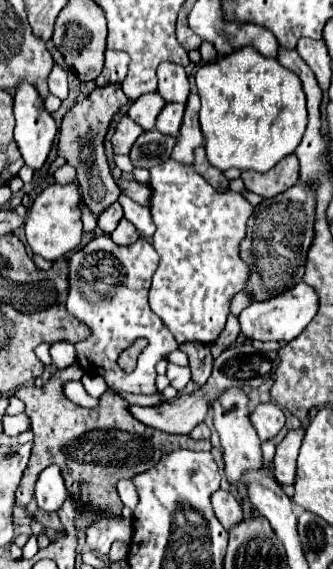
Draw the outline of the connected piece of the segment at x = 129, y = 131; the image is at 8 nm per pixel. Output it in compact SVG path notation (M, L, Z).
M125 115L125 117L117 123L115 133L113 133L113 137L111 137L113 151L127 155L129 149L131 149L131 145L135 143L135 139L137 139L141 133L143 133L143 129Z

